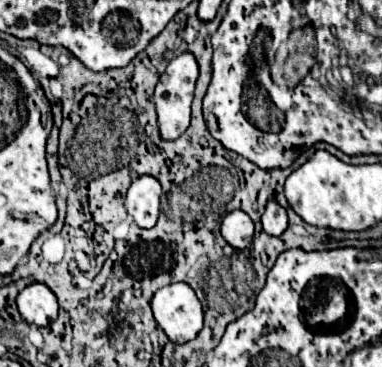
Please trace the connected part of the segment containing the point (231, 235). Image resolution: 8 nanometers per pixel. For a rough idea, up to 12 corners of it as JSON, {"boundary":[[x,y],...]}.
{"boundary":[[243,210],[223,218],[221,234],[233,248],[253,240],[253,220]]}

